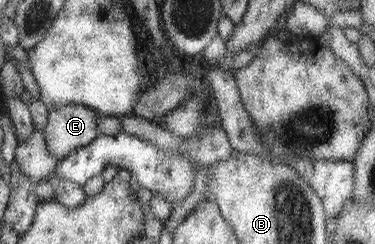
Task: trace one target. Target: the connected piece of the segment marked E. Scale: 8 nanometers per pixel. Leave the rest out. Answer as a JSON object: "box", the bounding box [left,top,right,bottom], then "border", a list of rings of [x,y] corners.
{"box":[44,105,100,160],"border":[[[85,105],[52,109],[44,131],[52,154],[63,160],[73,151],[93,143],[100,135],[100,115]]]}

